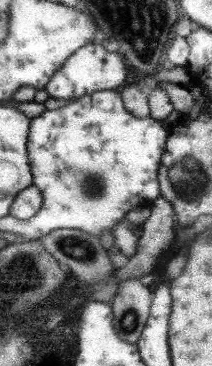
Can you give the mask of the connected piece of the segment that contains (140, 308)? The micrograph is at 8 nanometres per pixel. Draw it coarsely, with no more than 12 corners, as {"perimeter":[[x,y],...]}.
{"perimeter":[[121,280],[113,298],[115,331],[137,343],[150,316],[152,293]]}

